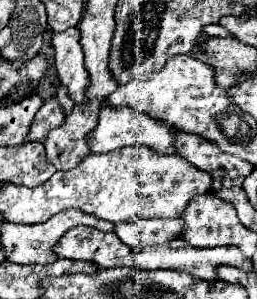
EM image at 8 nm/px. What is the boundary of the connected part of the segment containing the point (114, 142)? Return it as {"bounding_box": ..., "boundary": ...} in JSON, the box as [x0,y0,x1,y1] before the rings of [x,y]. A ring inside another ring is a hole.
{"bounding_box":[85,100,175,152],"boundary":[[[103,100],[101,110],[99,110],[99,122],[97,126],[85,136],[89,150],[91,152],[109,152],[113,148],[123,148],[123,146],[139,146],[139,144],[147,144],[151,148],[155,148],[157,152],[175,152],[173,150],[173,134],[157,120],[149,118],[143,112],[137,112],[133,108],[121,106],[121,108],[113,108],[109,104],[109,100]]]}

